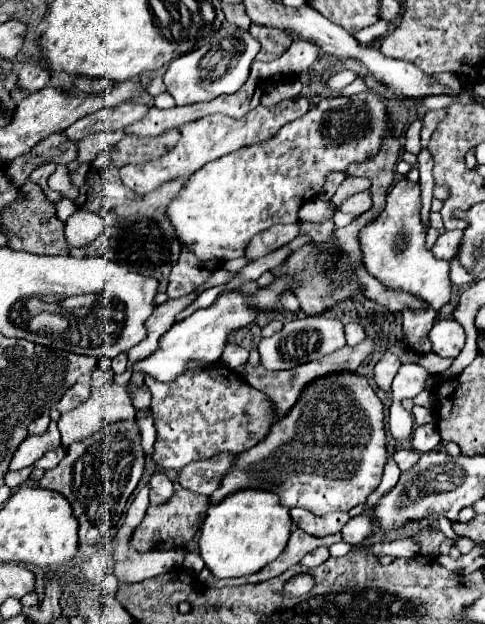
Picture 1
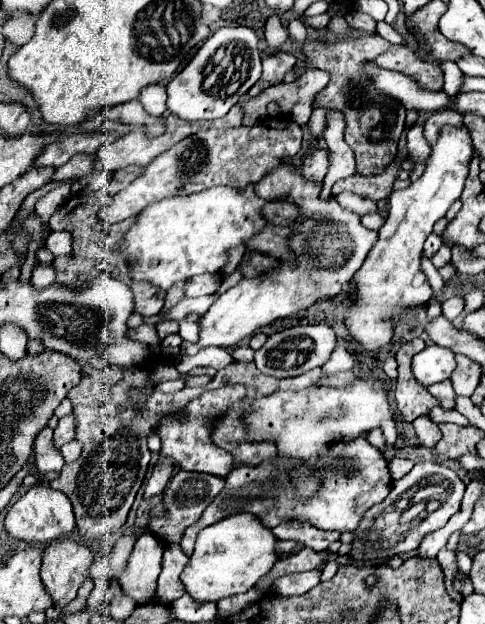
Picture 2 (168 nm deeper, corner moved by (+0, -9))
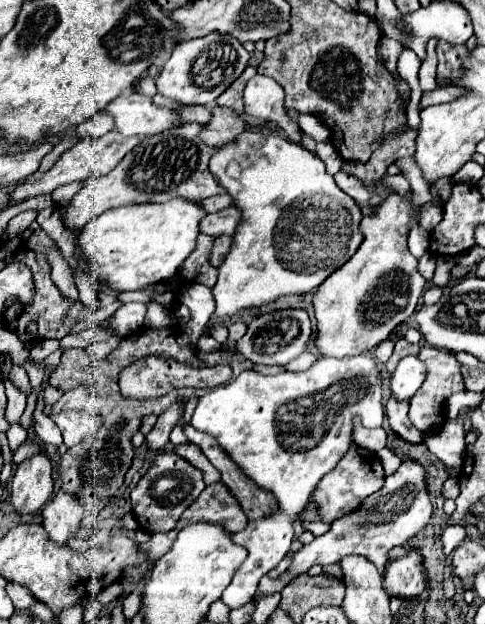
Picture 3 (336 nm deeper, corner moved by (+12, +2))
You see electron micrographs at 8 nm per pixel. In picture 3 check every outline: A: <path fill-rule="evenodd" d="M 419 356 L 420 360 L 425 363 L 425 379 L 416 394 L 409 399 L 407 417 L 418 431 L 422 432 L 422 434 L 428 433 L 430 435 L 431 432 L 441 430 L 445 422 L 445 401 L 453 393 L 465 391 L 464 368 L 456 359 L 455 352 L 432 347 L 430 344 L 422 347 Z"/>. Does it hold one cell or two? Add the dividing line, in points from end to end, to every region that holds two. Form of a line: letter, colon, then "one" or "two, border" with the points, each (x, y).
A: one

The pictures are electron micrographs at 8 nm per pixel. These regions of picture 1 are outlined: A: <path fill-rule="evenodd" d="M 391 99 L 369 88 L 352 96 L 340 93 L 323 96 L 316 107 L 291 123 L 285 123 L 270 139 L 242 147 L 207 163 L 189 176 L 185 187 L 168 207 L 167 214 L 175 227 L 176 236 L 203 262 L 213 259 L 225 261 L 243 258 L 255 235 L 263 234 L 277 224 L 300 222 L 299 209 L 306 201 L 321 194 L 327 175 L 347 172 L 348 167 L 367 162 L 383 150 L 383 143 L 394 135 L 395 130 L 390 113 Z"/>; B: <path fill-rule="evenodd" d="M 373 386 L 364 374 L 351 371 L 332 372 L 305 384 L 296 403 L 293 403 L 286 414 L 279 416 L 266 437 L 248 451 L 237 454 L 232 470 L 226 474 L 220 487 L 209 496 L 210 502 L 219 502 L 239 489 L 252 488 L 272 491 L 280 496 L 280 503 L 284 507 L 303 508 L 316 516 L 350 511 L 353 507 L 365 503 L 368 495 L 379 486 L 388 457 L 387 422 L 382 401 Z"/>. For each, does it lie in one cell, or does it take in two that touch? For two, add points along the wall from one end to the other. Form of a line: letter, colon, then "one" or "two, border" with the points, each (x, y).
A: one
B: one

